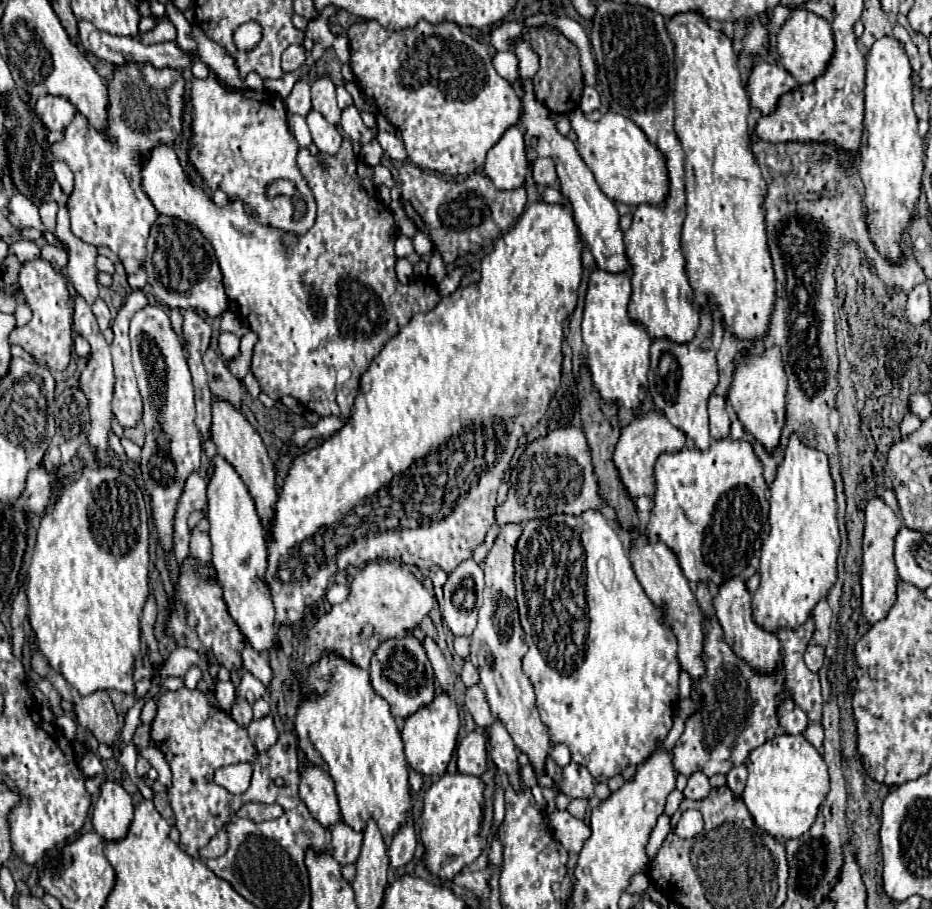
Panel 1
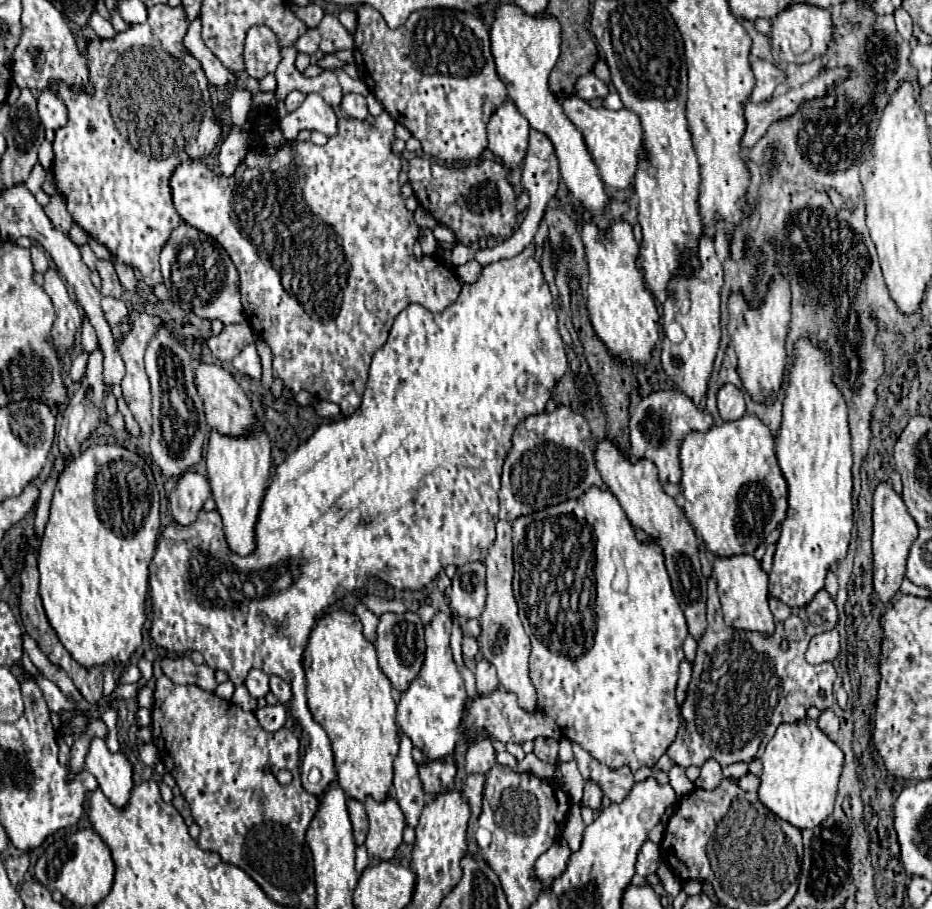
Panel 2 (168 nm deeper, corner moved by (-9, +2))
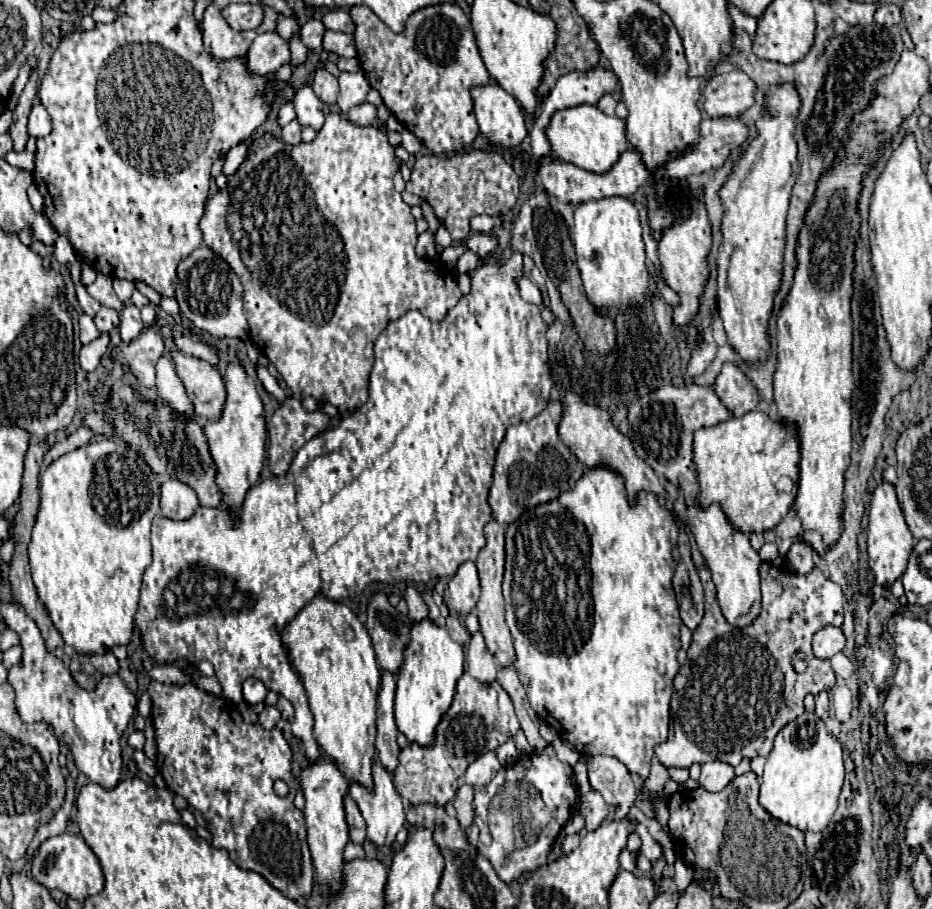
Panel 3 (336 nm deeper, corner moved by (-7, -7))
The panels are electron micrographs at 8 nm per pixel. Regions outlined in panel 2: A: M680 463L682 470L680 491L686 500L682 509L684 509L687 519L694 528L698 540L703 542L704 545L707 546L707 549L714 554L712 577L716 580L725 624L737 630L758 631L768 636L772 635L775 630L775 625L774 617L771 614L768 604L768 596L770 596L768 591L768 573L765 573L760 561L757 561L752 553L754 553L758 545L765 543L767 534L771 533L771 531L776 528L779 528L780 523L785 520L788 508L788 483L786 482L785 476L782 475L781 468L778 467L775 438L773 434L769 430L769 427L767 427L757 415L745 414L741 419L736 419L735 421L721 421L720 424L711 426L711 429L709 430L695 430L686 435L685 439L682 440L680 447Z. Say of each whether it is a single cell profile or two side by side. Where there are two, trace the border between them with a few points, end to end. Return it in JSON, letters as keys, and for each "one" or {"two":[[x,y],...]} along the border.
{"A":{"two":[[751,554],[732,554],[714,555]]}}

